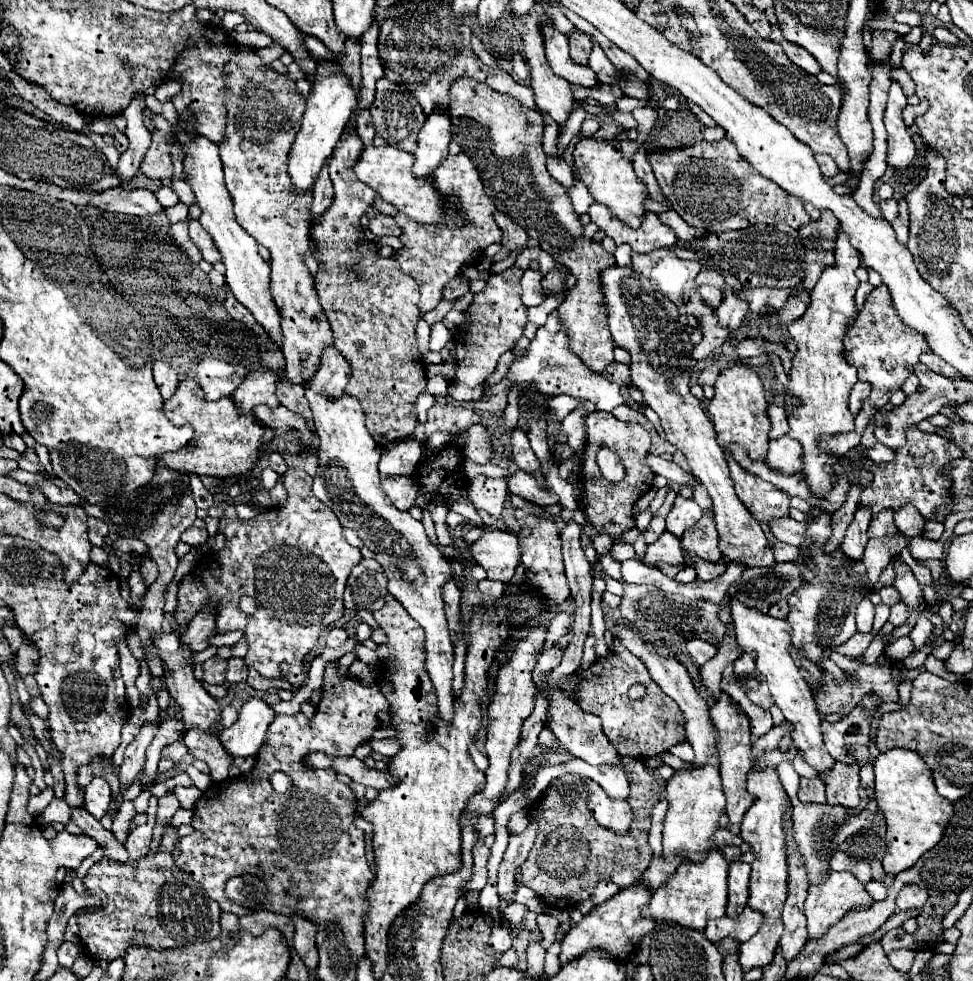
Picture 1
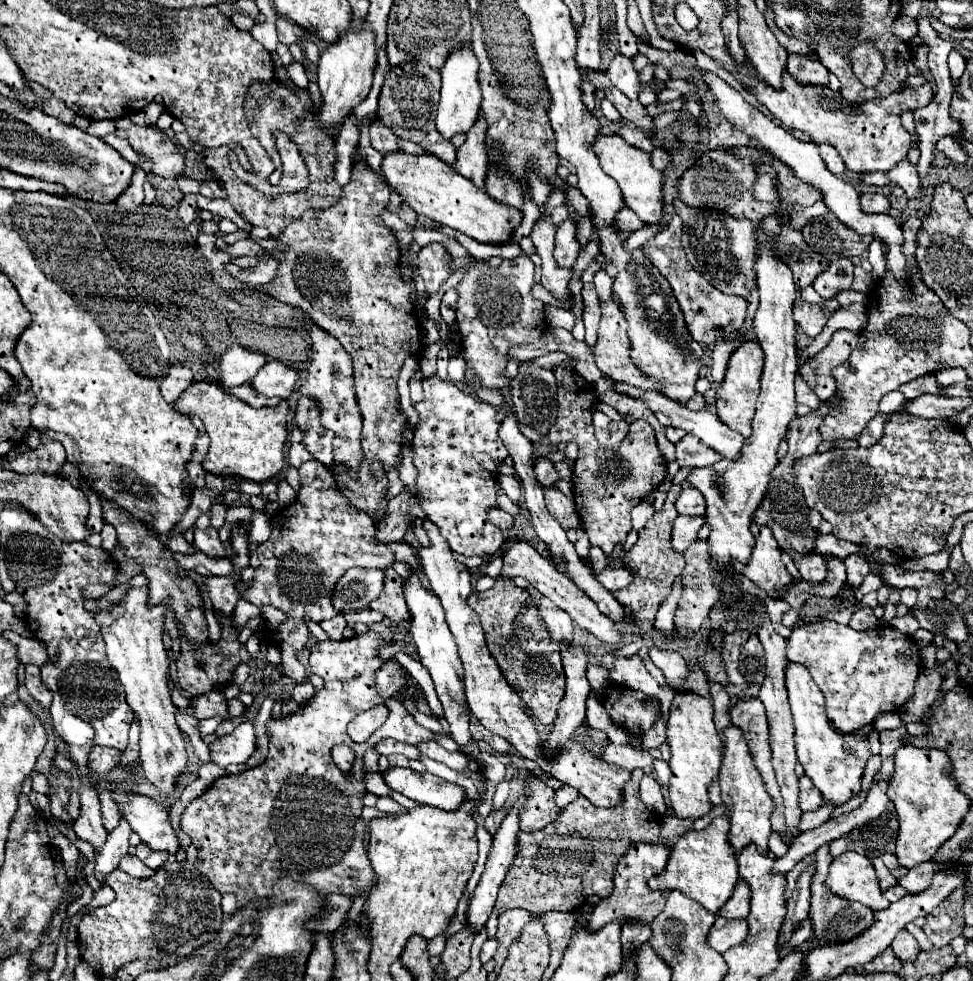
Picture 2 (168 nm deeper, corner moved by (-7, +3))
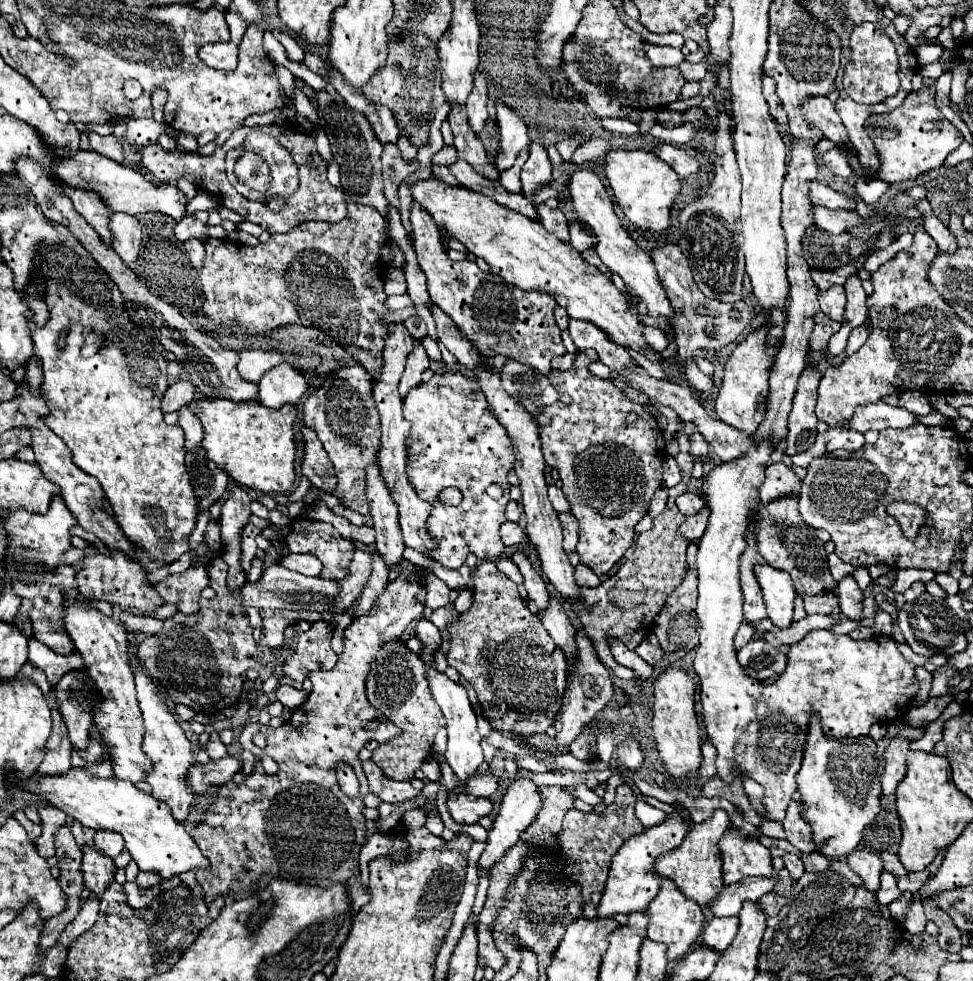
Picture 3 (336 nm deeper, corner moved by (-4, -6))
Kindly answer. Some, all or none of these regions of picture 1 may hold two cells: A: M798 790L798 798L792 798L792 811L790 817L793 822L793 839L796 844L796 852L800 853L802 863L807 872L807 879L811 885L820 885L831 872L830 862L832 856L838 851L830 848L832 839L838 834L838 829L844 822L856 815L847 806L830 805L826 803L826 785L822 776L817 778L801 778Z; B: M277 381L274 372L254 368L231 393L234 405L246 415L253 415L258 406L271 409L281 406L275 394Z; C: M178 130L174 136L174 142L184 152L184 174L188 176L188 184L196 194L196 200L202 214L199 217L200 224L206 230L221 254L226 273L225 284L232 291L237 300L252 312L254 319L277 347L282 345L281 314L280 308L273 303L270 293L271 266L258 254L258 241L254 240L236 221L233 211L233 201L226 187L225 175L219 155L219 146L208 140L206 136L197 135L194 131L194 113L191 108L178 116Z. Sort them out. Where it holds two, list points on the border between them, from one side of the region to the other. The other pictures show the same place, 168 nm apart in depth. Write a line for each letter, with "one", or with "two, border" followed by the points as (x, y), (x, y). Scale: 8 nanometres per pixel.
A: two, border (797, 798), (805, 802), (825, 803)
B: one
C: one

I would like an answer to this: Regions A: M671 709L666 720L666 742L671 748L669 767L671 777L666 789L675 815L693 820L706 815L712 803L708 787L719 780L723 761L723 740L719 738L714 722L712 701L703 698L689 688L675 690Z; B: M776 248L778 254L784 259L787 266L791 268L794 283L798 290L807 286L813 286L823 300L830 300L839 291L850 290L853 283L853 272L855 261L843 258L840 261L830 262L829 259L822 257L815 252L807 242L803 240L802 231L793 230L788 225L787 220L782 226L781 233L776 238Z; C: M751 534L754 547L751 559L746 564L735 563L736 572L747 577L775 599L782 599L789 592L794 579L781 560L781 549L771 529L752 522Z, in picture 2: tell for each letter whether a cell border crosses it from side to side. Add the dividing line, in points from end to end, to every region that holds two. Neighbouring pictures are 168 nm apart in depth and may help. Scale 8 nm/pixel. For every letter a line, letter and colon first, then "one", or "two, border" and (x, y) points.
A: one
B: two, border (830, 262), (814, 279), (812, 285)
C: one

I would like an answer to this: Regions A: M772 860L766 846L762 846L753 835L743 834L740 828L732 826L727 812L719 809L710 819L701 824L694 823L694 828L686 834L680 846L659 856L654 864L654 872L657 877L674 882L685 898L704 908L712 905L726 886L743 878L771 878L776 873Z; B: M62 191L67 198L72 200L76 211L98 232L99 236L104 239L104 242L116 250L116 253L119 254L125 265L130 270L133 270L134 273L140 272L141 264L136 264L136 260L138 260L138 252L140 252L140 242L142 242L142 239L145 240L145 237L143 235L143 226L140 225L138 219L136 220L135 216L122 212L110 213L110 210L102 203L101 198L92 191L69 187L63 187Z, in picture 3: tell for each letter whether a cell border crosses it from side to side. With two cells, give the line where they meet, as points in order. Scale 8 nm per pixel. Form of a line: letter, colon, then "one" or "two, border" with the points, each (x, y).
A: two, border (730, 824), (717, 841), (718, 854), (721, 859), (721, 874), (725, 886)
B: two, border (111, 213), (107, 224), (111, 244)

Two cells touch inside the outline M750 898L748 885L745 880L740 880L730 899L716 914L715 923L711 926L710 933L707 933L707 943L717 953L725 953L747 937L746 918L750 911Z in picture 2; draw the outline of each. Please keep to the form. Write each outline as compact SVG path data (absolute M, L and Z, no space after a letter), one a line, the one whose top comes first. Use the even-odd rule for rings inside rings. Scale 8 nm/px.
M740 880L735 886L727 903L723 904L716 916L724 917L728 920L746 919L750 911L751 891L745 880Z
M716 916L715 923L711 926L710 933L707 933L707 943L723 954L725 951L739 945L743 938L747 937L748 925L746 919L728 920Z

